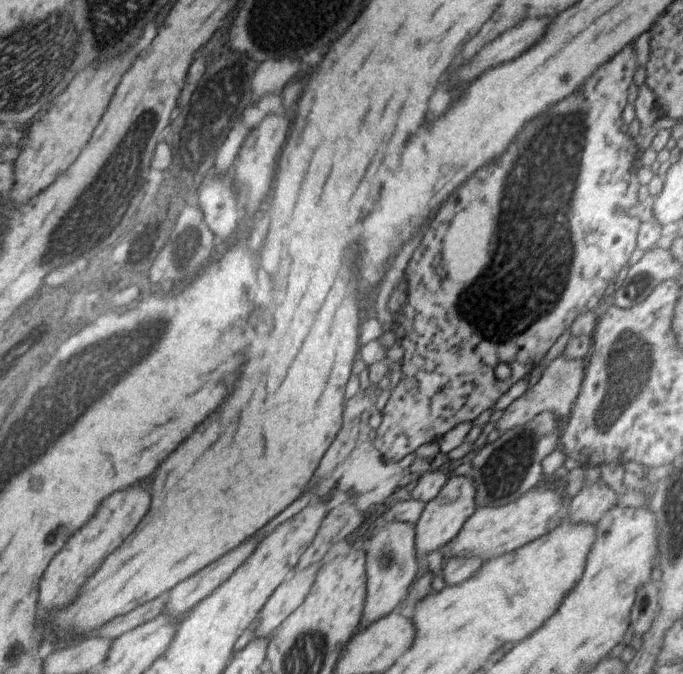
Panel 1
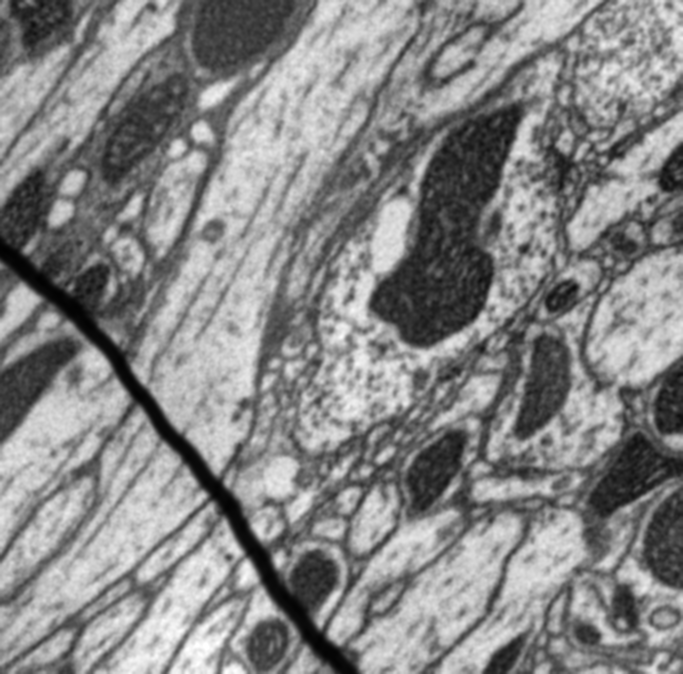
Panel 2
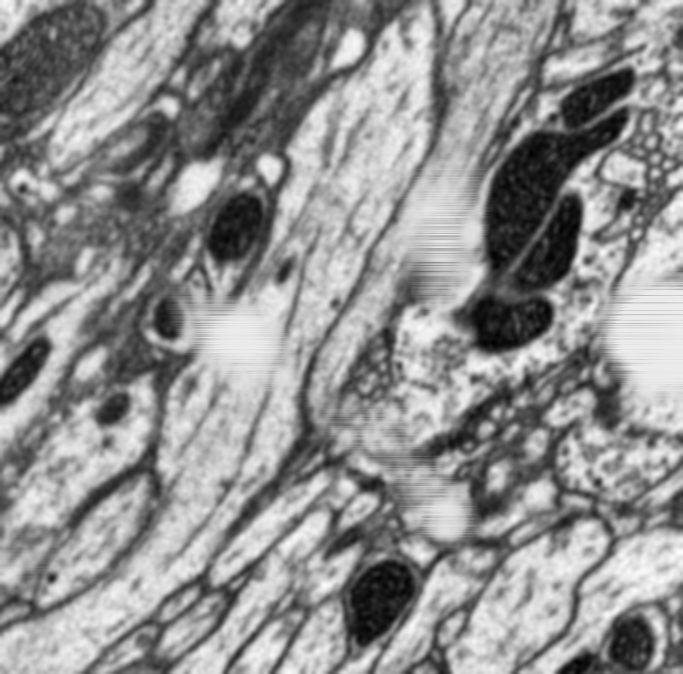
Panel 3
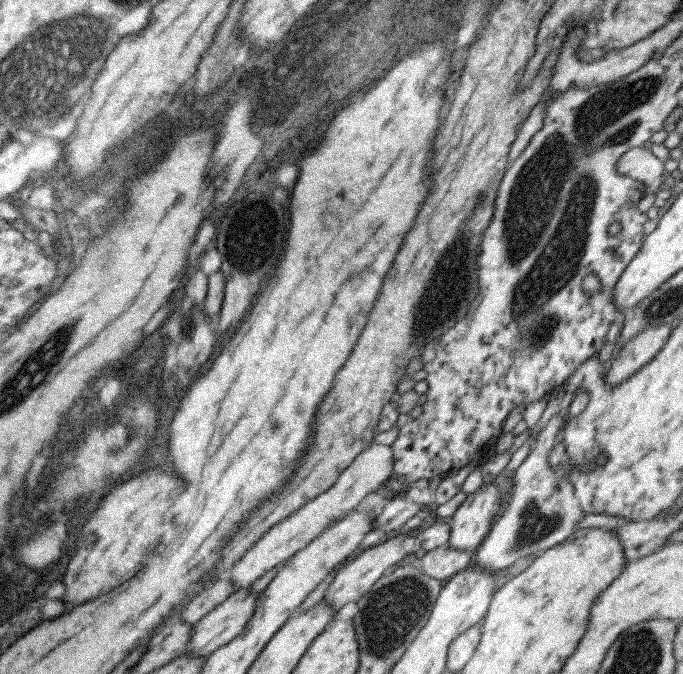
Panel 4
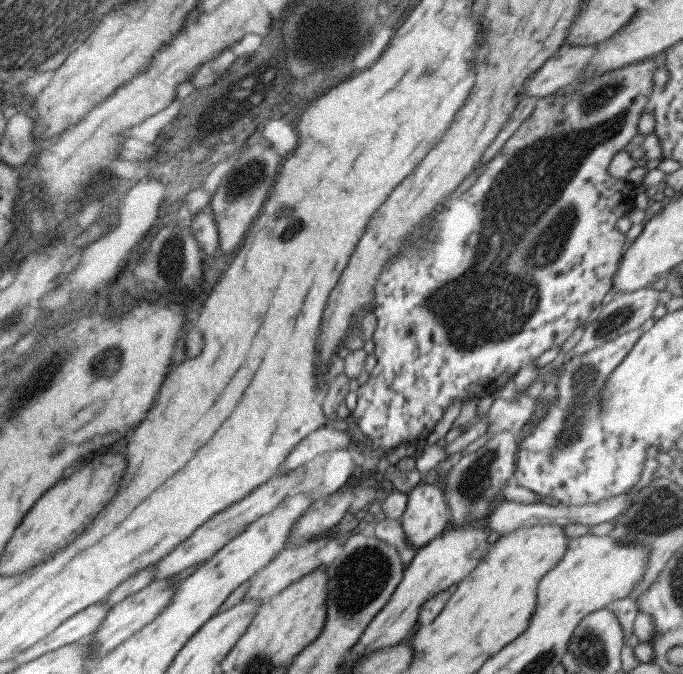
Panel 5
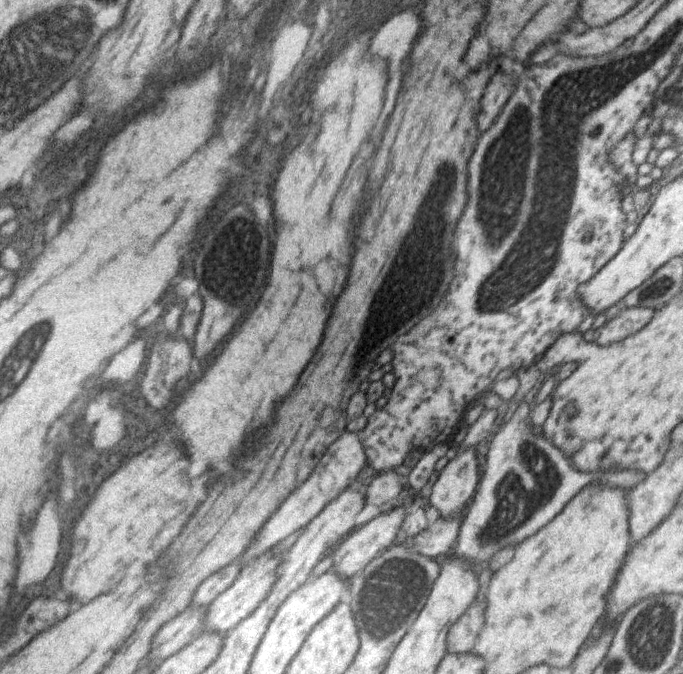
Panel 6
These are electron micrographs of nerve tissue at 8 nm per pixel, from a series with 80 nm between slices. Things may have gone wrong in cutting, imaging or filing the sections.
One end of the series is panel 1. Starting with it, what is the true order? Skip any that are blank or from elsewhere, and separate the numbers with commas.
1, 2, 5, 3, 4, 6

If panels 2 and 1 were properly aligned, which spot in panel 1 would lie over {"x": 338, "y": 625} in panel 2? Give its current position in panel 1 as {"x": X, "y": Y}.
{"x": 409, "y": 598}

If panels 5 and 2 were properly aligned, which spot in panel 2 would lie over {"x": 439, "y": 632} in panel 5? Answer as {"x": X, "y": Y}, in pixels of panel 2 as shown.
{"x": 392, "y": 629}

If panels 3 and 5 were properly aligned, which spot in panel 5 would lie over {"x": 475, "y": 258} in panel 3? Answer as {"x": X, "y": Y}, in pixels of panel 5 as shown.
{"x": 467, "y": 240}

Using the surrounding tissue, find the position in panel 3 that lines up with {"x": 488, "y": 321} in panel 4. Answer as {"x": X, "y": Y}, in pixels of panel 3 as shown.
{"x": 470, "y": 300}

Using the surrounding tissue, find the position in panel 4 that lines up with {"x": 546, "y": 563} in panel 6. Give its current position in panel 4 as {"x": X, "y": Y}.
{"x": 549, "y": 581}

